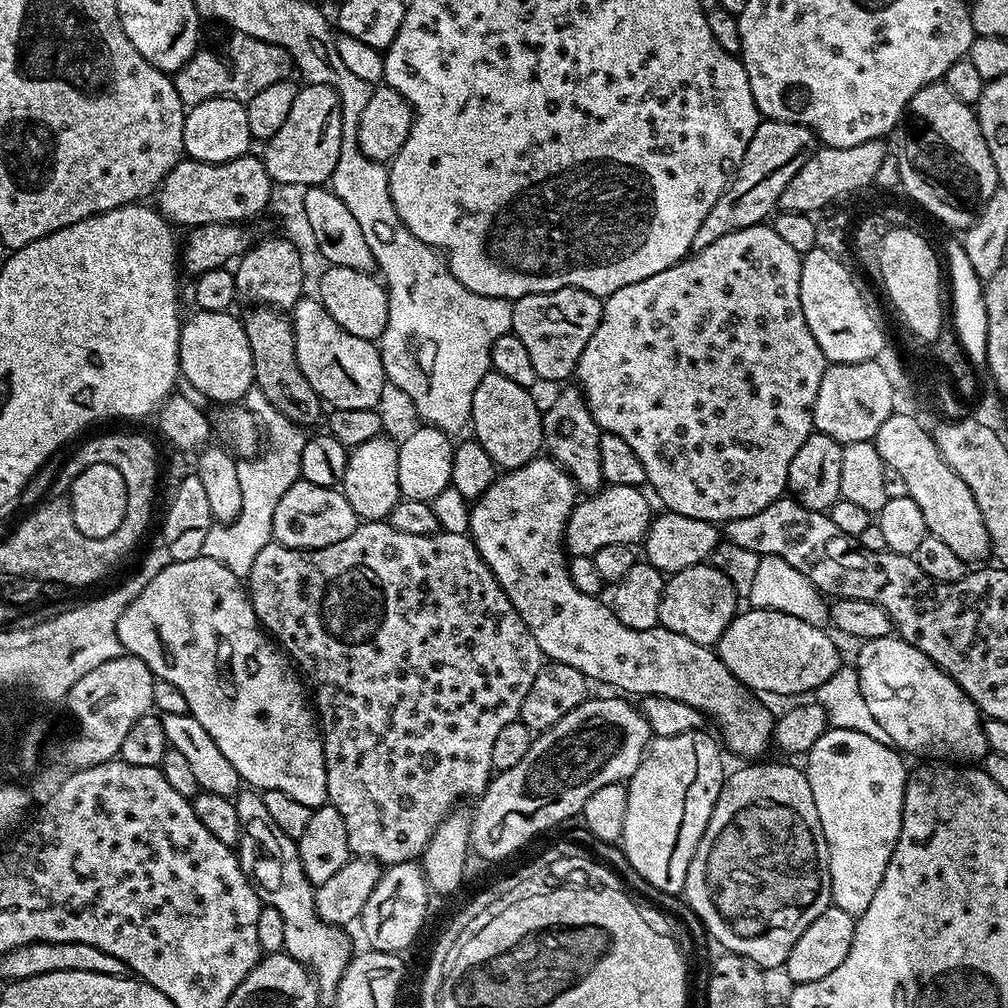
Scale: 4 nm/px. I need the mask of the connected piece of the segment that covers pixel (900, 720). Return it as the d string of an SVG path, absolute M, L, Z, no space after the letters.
M895 634L865 640L857 648L854 670L859 676L859 689L870 714L899 751L932 762L976 764L983 761L990 749L982 714L932 659Z

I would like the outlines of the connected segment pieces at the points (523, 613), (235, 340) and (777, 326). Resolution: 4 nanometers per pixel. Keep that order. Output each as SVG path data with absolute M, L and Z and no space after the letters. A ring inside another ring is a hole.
M537 458L497 475L495 482L471 505L468 514L472 543L502 586L506 598L510 598L514 610L518 610L522 622L526 622L530 634L534 634L534 642L538 642L540 651L549 661L574 666L574 670L588 677L589 681L609 684L612 687L609 689L636 698L665 696L686 702L720 727L719 739L727 751L729 748L740 756L748 756L744 758L763 757L760 755L767 750L768 744L770 748L774 740L774 712L756 701L759 699L738 678L734 678L730 670L726 670L709 645L690 642L690 638L659 626L650 630L630 630L630 626L622 626L622 622L618 622L611 607L605 601L603 604L600 596L582 594L582 590L572 584L564 531L577 502L578 489L566 469L551 458Z
M193 311L193 316L180 325L180 372L190 378L195 389L200 390L208 401L220 403L220 406L232 406L243 401L247 391L254 385L252 375L252 355L250 342L246 342L246 330L239 319L232 317L231 311L202 312Z
M767 223L755 224L734 230L734 234L726 234L718 238L718 242L710 242L710 246L693 251L674 266L658 274L650 274L650 278L631 283L605 297L599 324L587 342L574 373L575 379L580 379L578 384L594 422L603 430L600 433L598 454L602 458L605 485L640 488L645 476L667 511L677 512L686 518L706 520L714 525L758 514L758 510L766 510L770 502L785 495L790 462L794 462L798 446L802 446L802 442L806 442L806 438L814 431L812 407L818 398L818 386L826 367L822 350L818 342L814 342L814 334L810 334L802 314L801 259L801 253L795 252Z

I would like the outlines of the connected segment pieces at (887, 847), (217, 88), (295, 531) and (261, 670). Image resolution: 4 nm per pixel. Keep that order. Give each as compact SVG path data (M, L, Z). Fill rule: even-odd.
M829 727L806 753L806 771L810 782L810 794L814 794L814 806L818 806L818 822L822 822L822 834L828 847L830 862L830 890L832 904L846 910L853 918L859 918L870 906L874 890L886 874L886 866L894 854L898 834L902 830L904 787L908 785L909 769L904 768L905 757L892 744L874 742L870 734L858 734L858 730L842 730Z
M239 34L230 36L221 48L213 52L201 47L174 73L178 98L186 106L220 97L246 102L254 98L254 94L266 90L266 86L274 86L274 82L282 82L293 75L291 54L282 46Z
M299 478L286 490L282 498L279 498L278 506L274 506L272 540L291 548L334 546L334 542L350 538L357 523L358 518L350 502L346 502L343 491L326 486L314 486L314 482L306 482L303 478Z
M201 554L194 558L182 558L175 562L165 563L164 569L140 591L140 595L129 602L128 609L118 618L116 633L120 639L121 649L127 655L136 656L142 662L146 662L146 666L151 670L156 680L165 680L178 686L178 690L182 690L182 698L186 698L186 706L190 715L198 718L198 722L202 722L206 734L210 734L210 738L214 738L218 750L222 750L222 754L226 754L226 758L230 758L230 763L234 765L234 770L238 770L240 779L245 785L256 790L266 788L282 790L282 794L290 794L290 798L302 802L302 806L315 810L321 808L328 799L324 741L320 725L314 722L313 713L310 711L310 696L306 691L305 681L298 675L291 659L261 631L261 628L262 625L256 619L252 601L248 599L248 593L241 577L229 572L225 564L218 562L218 558L210 558Z

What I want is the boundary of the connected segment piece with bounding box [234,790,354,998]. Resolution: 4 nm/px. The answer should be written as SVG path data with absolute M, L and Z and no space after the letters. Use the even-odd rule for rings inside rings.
M244 790L235 797L234 803L242 833L238 845L240 862L262 893L263 903L274 906L274 910L282 914L282 927L286 929L284 951L312 973L321 997L335 997L342 974L354 955L351 938L344 933L347 931L341 925L327 924L318 918L314 906L314 885L302 870L297 841L278 830L274 818L270 818L266 811L263 795L256 790Z

